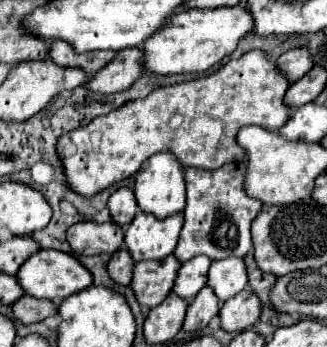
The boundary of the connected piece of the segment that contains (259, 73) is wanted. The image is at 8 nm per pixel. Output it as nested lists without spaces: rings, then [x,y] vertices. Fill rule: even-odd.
[[[249,51],[243,57],[231,59],[229,63],[225,63],[217,73],[211,73],[207,77],[199,77],[193,81],[169,85],[169,87],[159,87],[143,99],[127,101],[119,109],[103,117],[95,117],[85,127],[79,127],[59,137],[57,151],[63,163],[67,185],[71,187],[71,191],[79,195],[95,197],[97,193],[123,181],[125,177],[133,177],[139,171],[141,163],[151,155],[165,153],[165,151],[173,153],[183,167],[199,167],[207,171],[215,171],[225,163],[243,161],[245,151],[235,143],[237,131],[245,125],[259,125],[269,131],[279,129],[289,119],[289,109],[283,105],[283,95],[287,87],[289,87],[289,81],[275,69],[275,63],[269,61],[263,55],[263,51]],[[171,115],[181,117],[181,123],[175,129],[171,129]]]

